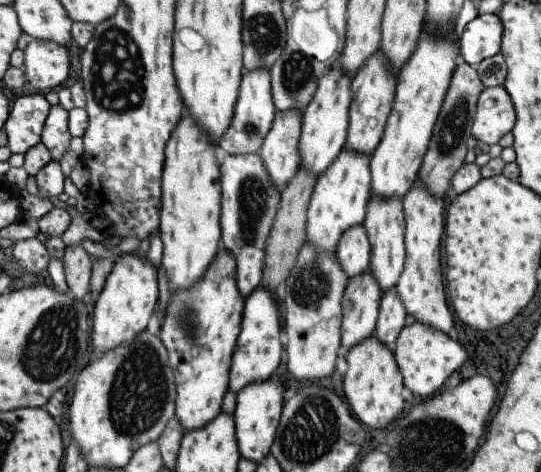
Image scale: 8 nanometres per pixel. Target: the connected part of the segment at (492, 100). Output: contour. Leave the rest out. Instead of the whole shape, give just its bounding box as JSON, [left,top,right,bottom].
[472,86,514,146]

